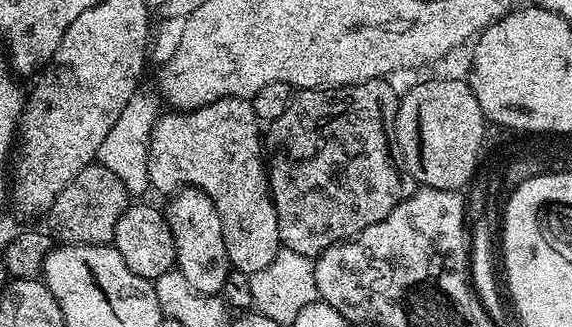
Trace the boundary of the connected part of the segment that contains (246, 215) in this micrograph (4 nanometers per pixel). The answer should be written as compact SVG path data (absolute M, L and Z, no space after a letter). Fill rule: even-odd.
M234 96L232 98L224 98L212 102L208 106L200 106L191 112L180 112L177 110L166 110L161 113L155 122L154 129L151 132L150 149L147 158L147 176L150 179L149 187L158 192L166 192L165 194L173 194L179 188L191 187L198 188L204 194L208 194L208 198L212 198L212 202L216 206L216 210L220 214L220 226L224 226L224 246L228 250L228 258L230 259L231 269L235 272L244 272L253 274L264 270L264 266L268 266L268 262L272 262L272 258L276 258L276 254L280 250L282 239L280 238L280 230L276 222L276 210L274 209L274 200L270 196L270 181L268 179L268 164L264 159L264 136L260 131L260 121L256 113L254 113L253 103L249 99L238 100Z

